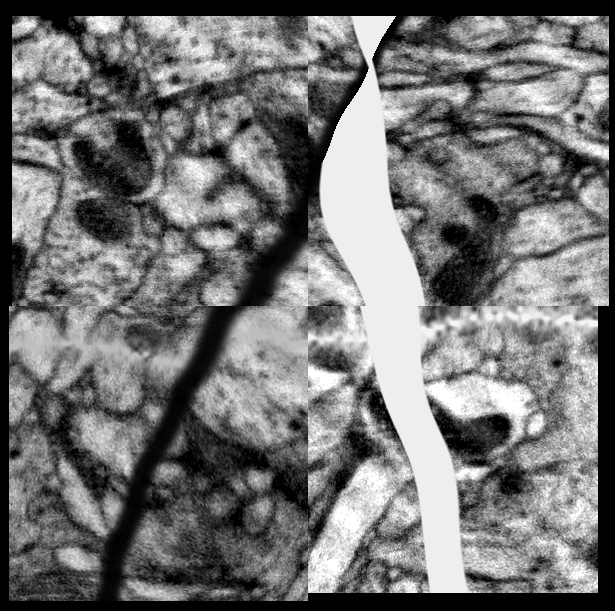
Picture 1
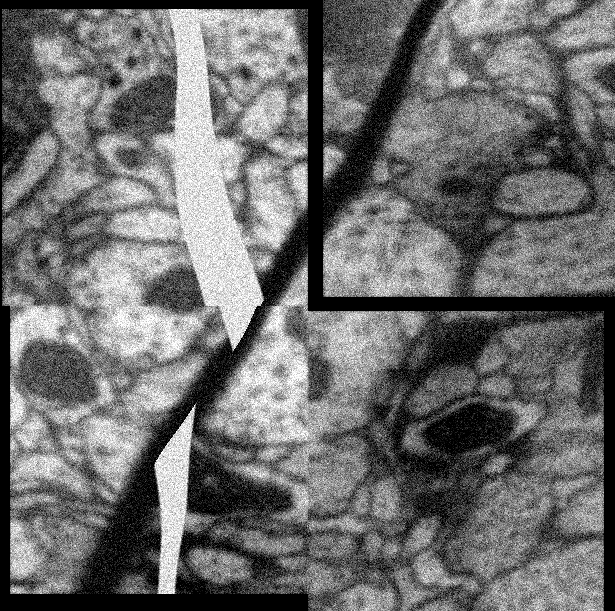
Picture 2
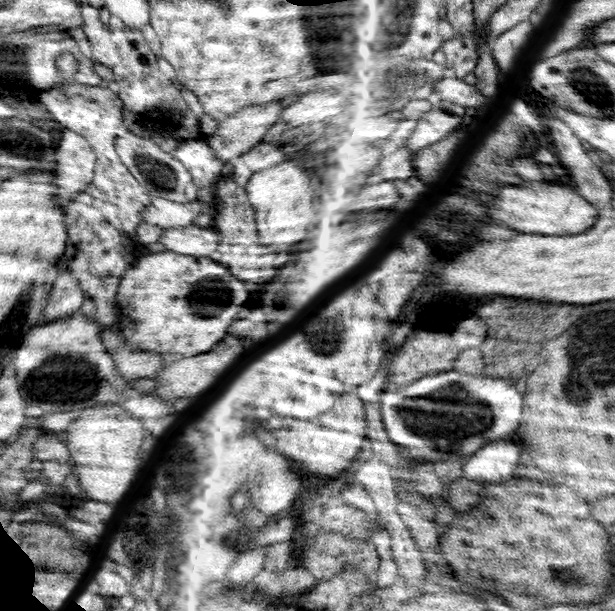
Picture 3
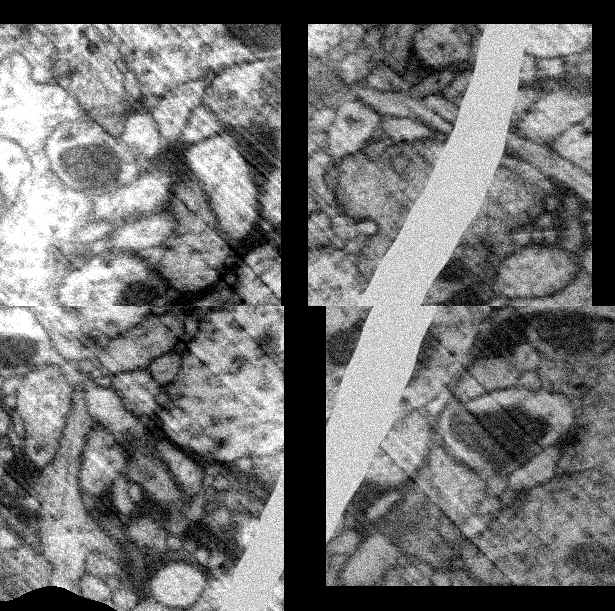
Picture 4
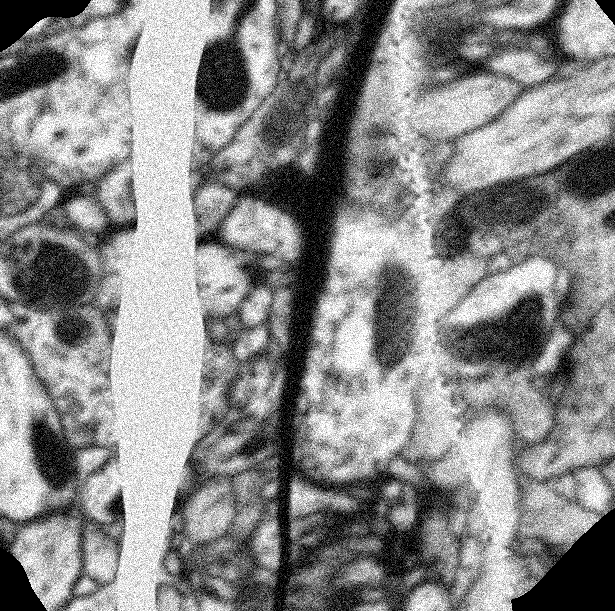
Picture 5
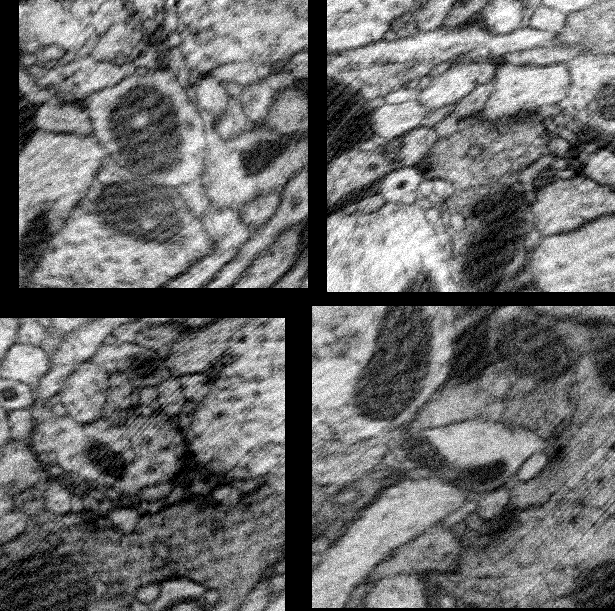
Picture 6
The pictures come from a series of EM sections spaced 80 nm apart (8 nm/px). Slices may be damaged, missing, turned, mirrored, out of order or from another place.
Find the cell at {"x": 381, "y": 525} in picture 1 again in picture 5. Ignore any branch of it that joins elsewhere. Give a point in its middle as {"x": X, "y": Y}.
{"x": 532, "y": 415}

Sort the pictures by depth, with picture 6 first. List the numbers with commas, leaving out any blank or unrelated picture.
6, 1, 5, 4, 3, 2

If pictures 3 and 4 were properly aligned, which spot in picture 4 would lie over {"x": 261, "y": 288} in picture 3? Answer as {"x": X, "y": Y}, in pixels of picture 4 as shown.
{"x": 201, "y": 288}

